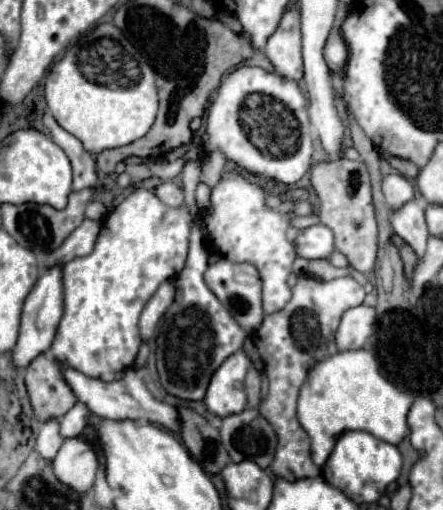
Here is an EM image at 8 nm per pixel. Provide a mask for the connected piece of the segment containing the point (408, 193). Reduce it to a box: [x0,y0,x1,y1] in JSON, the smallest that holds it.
[382,175,414,211]

